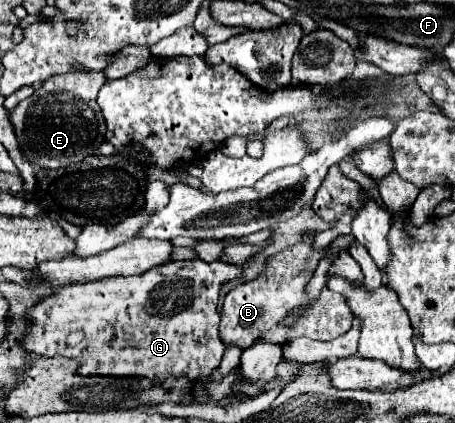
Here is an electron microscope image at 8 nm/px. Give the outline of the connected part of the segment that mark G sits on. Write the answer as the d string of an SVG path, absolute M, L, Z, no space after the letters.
M174 261L174 263L166 263L160 267L152 267L142 275L130 275L130 277L112 277L112 279L104 279L104 281L92 281L92 283L84 283L84 285L66 285L56 289L54 295L44 297L38 305L34 305L32 309L28 309L28 315L32 317L32 323L26 327L26 333L22 337L22 349L34 355L44 355L44 357L54 357L54 355L62 355L62 357L70 357L78 361L78 373L80 375L116 375L116 377L148 377L154 383L162 383L166 375L188 375L190 379L196 379L198 375L210 375L212 369L216 369L222 361L224 355L224 343L218 335L218 327L220 327L220 315L217 311L218 295L224 283L242 277L242 267L234 265L234 263L222 263L222 261Z

